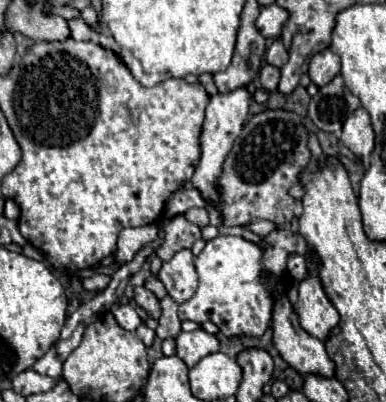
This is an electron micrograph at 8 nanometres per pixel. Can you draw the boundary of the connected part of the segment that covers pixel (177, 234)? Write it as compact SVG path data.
M175 216L171 218L165 226L165 242L157 250L157 256L161 260L169 260L177 250L181 248L191 248L197 238L201 238L201 228L189 222L185 216Z

